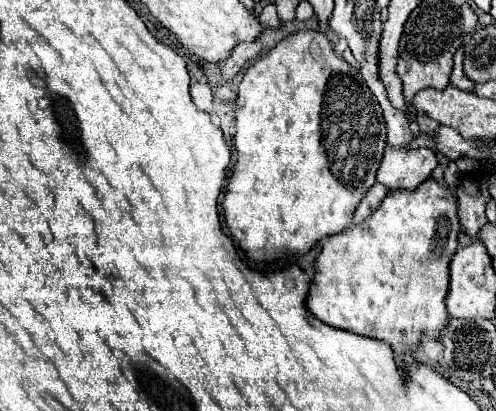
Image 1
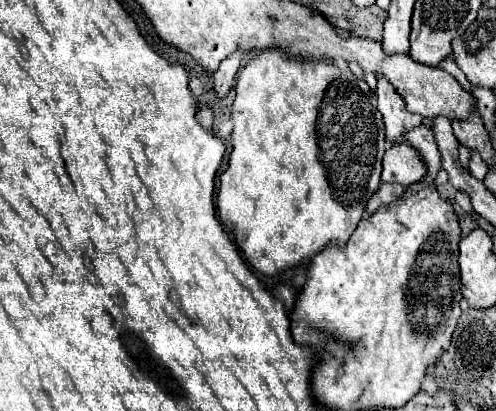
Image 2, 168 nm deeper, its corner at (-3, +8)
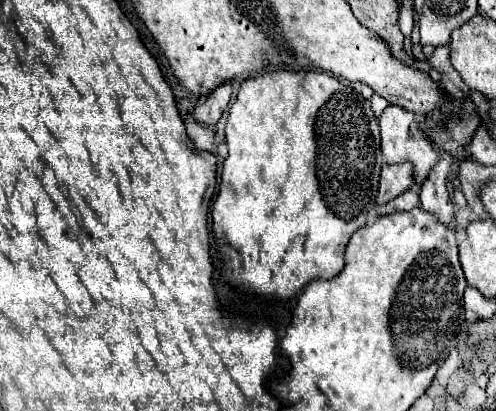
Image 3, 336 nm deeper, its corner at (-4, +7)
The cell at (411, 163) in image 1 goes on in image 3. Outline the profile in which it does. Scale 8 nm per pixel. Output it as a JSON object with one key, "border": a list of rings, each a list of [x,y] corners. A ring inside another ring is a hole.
{"border":[[[410,161],[402,163],[386,163],[382,167],[380,175],[380,187],[378,187],[378,203],[392,201],[400,193],[408,191],[414,187],[414,167]]]}

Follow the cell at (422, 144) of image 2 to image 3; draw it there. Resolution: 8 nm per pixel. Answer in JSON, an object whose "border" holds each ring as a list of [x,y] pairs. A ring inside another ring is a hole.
{"border":[[[436,149],[440,159],[438,163],[430,169],[428,177],[424,179],[424,183],[420,185],[420,203],[422,209],[436,213],[436,217],[446,223],[452,225],[454,217],[452,217],[452,201],[446,189],[446,179],[450,175],[450,167],[454,163],[454,157],[442,149]]]}

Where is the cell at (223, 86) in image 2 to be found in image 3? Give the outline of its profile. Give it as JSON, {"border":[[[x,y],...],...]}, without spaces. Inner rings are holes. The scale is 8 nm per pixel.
{"border":[[[224,81],[222,85],[218,85],[208,97],[206,101],[194,109],[194,117],[196,121],[204,123],[204,125],[216,125],[224,113],[224,109],[228,107],[228,101],[232,97],[232,81]]]}

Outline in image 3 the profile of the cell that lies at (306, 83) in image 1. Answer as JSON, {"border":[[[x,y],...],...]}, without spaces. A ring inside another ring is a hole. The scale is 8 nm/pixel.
{"border":[[[276,71],[266,73],[258,77],[250,77],[242,81],[236,101],[232,103],[228,111],[228,123],[226,123],[226,145],[228,145],[228,157],[222,163],[222,175],[220,175],[220,189],[218,197],[212,205],[212,231],[218,245],[228,243],[230,247],[220,247],[224,267],[226,267],[226,281],[242,287],[250,293],[258,293],[262,297],[276,297],[276,299],[290,299],[298,289],[302,289],[308,281],[320,277],[330,279],[334,273],[340,273],[344,267],[344,253],[346,245],[350,241],[350,235],[366,225],[368,213],[376,205],[378,195],[378,177],[380,167],[384,163],[384,155],[380,151],[380,129],[378,129],[378,117],[370,109],[370,101],[362,99],[358,91],[354,91],[350,85],[344,85],[336,77],[324,71]]]}

